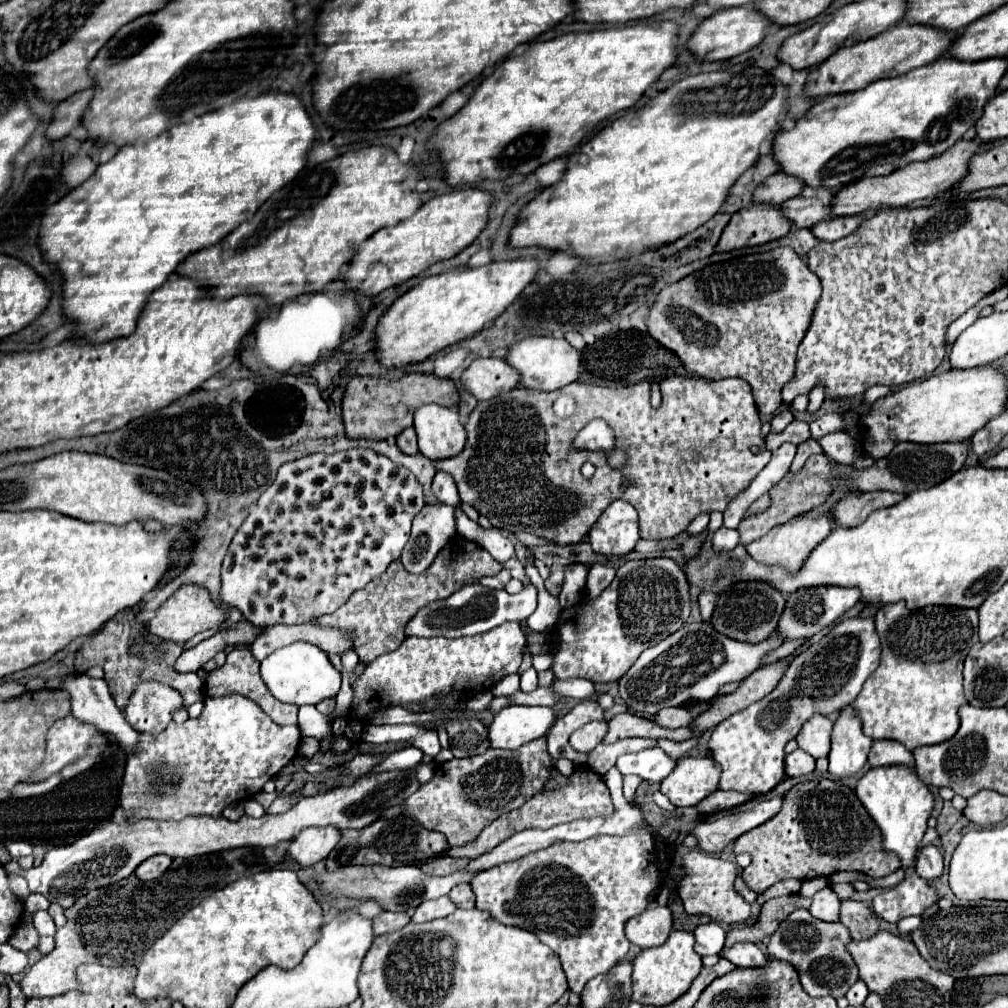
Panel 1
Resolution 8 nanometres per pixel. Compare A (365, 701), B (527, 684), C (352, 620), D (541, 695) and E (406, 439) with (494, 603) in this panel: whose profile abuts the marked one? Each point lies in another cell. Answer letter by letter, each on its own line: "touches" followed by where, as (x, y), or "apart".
A: touches (463, 636)
B: apart
C: touches (435, 601)
D: apart
E: apart

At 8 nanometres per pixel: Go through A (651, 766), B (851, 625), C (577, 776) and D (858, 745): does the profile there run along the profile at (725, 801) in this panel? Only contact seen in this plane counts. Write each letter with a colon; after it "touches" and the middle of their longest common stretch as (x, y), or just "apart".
A: apart
B: touches (737, 790)
C: apart
D: apart

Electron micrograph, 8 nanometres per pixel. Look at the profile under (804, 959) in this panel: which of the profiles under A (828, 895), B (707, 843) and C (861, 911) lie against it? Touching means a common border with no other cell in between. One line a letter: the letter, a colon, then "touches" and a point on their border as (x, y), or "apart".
A: touches (820, 918)
B: apart
C: touches (846, 927)

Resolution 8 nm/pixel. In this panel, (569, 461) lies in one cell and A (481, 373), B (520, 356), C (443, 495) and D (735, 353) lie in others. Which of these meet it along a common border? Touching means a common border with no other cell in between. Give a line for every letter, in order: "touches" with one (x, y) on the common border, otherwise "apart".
A: touches (498, 394)
B: touches (544, 390)
C: touches (453, 480)
D: touches (732, 376)

